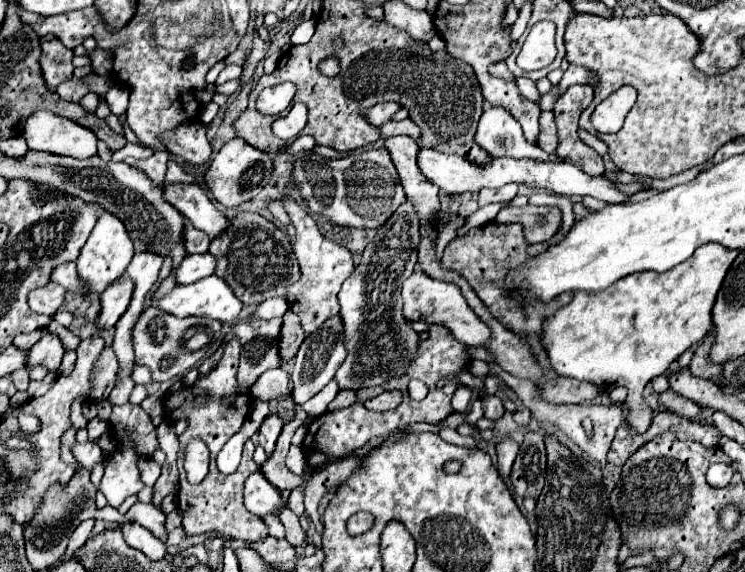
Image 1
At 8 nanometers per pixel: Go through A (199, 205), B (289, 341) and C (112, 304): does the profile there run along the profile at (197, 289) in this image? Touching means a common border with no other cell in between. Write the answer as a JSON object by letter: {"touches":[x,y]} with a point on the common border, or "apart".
{"A":"apart","B":"apart","C":"apart"}

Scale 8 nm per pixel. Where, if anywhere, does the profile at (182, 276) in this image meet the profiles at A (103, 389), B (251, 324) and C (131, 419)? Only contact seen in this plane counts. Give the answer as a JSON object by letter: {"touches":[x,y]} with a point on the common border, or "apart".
{"A":"apart","B":"apart","C":"apart"}

